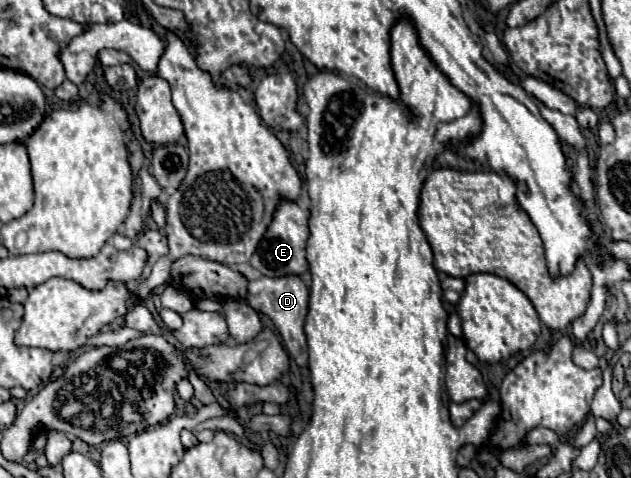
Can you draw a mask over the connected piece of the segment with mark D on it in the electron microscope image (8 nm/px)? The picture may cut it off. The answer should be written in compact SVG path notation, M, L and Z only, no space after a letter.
M249 263L232 266L248 278L248 296L246 302L274 322L280 332L284 346L300 368L308 366L308 346L304 346L304 318L308 316L308 286L300 276L284 276L284 278L266 278Z

